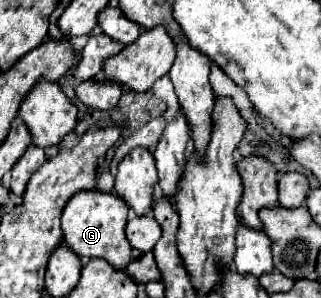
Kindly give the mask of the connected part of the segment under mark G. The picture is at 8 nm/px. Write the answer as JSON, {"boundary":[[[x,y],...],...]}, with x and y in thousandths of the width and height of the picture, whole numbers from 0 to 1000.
{"boundary":[[[249,641],[212,674],[193,715],[199,815],[243,862],[312,862],[336,876],[355,903],[386,903],[411,862],[411,829],[399,829],[399,802],[386,789],[393,742],[399,688],[374,674],[374,661],[318,641]]]}

